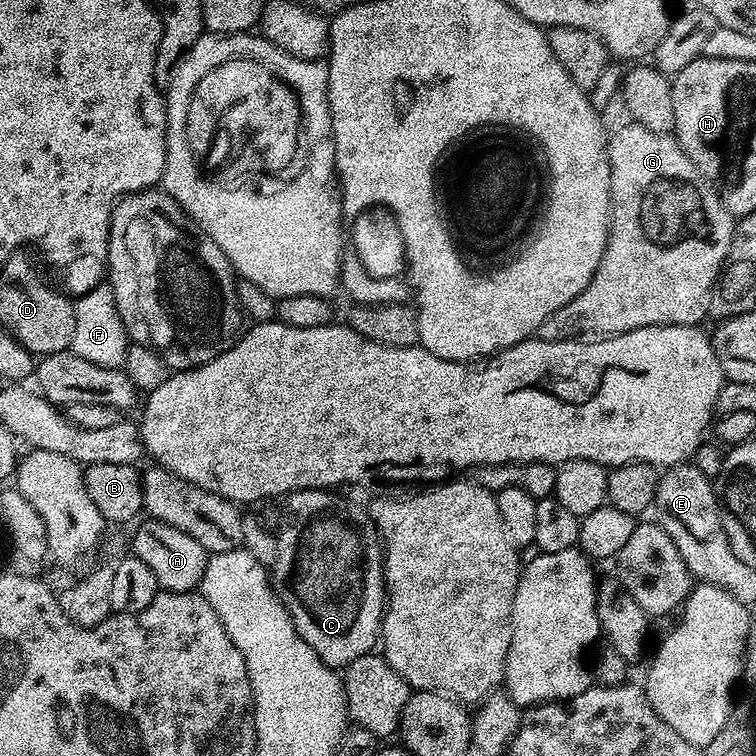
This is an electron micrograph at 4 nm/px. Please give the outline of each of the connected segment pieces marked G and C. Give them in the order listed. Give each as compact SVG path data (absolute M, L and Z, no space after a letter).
M630 124L622 130L611 133L608 138L608 161L610 162L610 206L612 207L612 217L608 223L608 241L602 262L586 290L578 294L562 310L558 310L540 328L538 333L541 340L574 340L577 338L603 338L606 336L617 336L630 330L638 330L642 326L693 326L701 323L703 316L709 315L708 303L712 288L720 277L720 269L724 266L724 260L728 256L728 251L732 245L732 235L736 229L732 213L726 210L726 206L720 200L718 193L714 191L708 179L699 172L690 162L690 158L680 148L675 135L667 132L655 132L646 130L646 126L641 124Z
M303 488L300 492L289 492L283 504L284 521L278 529L277 558L270 567L270 583L310 650L329 668L343 670L354 658L369 655L380 640L386 607L380 534L367 507L354 505L332 490Z

